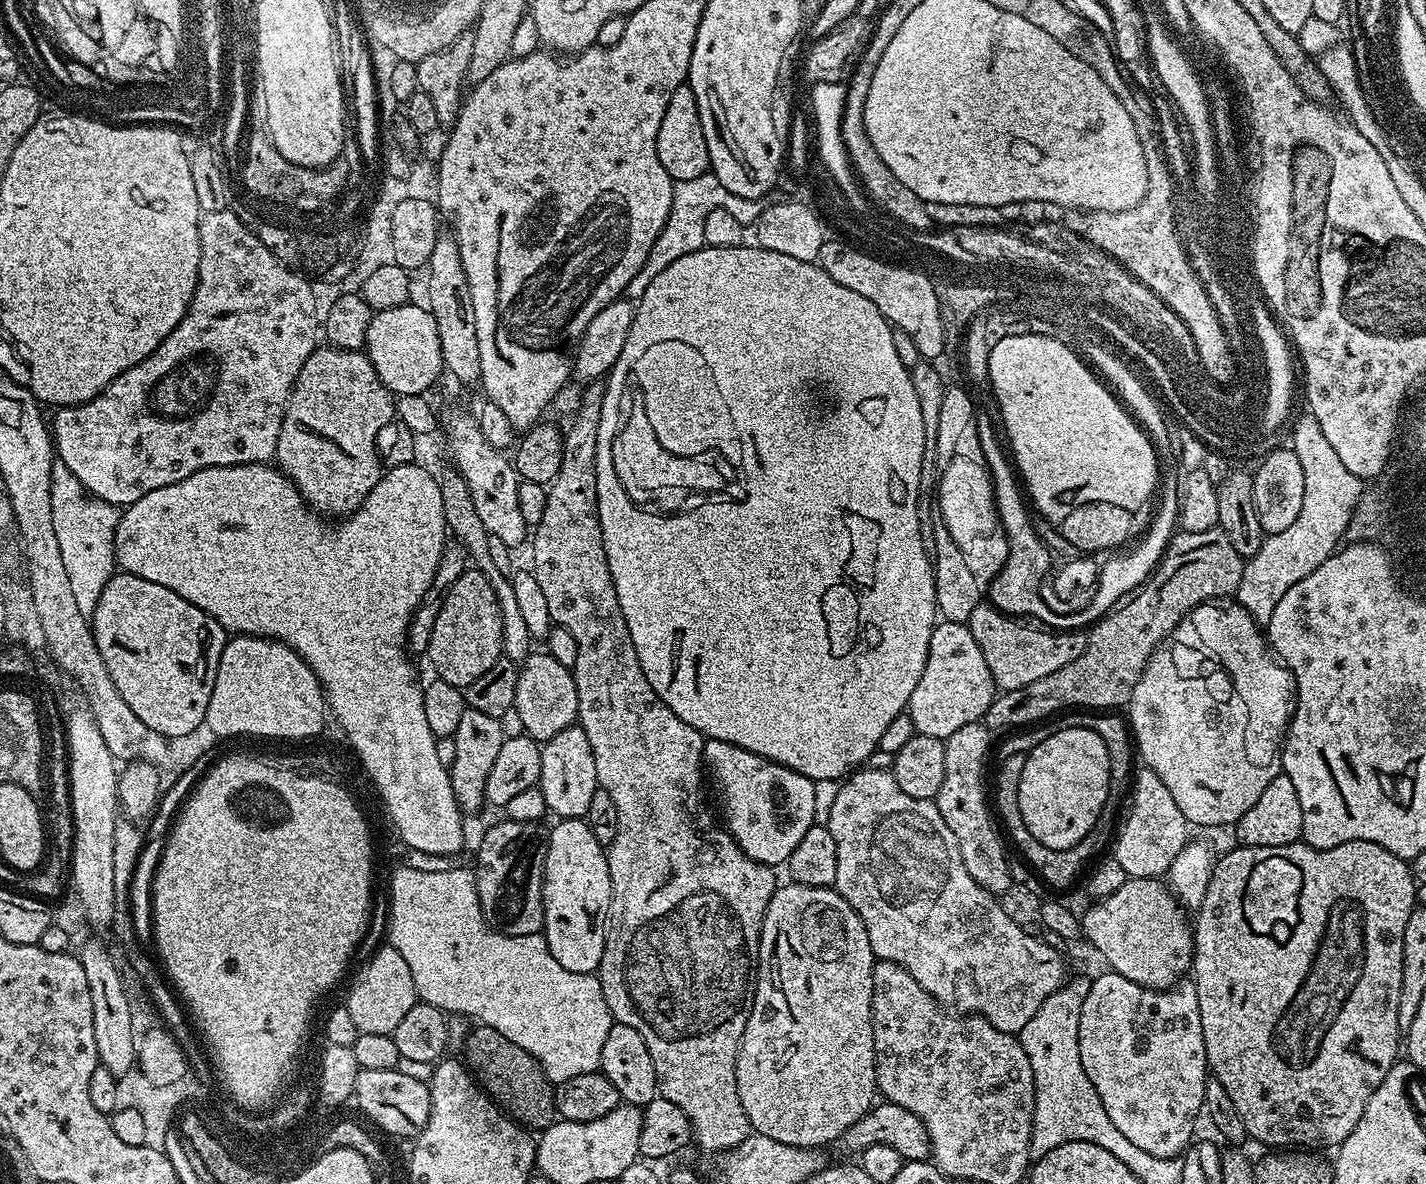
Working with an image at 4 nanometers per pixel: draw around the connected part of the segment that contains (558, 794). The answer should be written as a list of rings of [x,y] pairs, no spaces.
[[[574,723],[554,734],[554,738],[543,741],[540,757],[542,770],[538,786],[546,798],[549,813],[566,820],[583,818],[586,810],[590,810],[590,798],[594,798],[594,790],[598,787],[594,750],[590,750],[590,738],[586,738],[586,730],[582,730],[579,723]]]

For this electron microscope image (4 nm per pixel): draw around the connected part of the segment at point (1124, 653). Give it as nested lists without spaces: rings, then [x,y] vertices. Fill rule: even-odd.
[[[1219,527],[1201,532],[1177,531],[1168,541],[1160,563],[1156,565],[1156,571],[1127,599],[1115,605],[1087,629],[1088,645],[1086,650],[1082,650],[1082,654],[1078,654],[1078,658],[1074,658],[1074,662],[1066,662],[1062,670],[1046,674],[1046,678],[1038,678],[1038,682],[1030,682],[1024,688],[1013,692],[1000,692],[986,710],[983,724],[993,734],[1004,731],[1007,733],[1011,724],[1036,726],[1044,722],[1047,716],[1055,717],[1065,710],[1116,710],[1119,709],[1116,708],[1119,704],[1120,707],[1127,705],[1134,686],[1144,673],[1144,667],[1148,665],[1153,652],[1168,639],[1168,635],[1176,629],[1178,622],[1182,622],[1187,612],[1217,598],[1231,597],[1239,586],[1245,563],[1245,557],[1240,556],[1234,546],[1230,546],[1230,538],[1220,531]]]

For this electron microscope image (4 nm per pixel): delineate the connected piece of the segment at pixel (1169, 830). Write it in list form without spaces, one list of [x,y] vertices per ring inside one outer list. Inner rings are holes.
[[[1141,767],[1135,773],[1134,779],[1130,784],[1130,800],[1132,796],[1132,805],[1128,808],[1128,817],[1123,817],[1118,831],[1110,844],[1110,854],[1126,870],[1126,874],[1134,880],[1154,880],[1163,877],[1170,870],[1174,858],[1188,845],[1190,839],[1190,825],[1187,818],[1178,810],[1174,798],[1170,795],[1170,790],[1166,790],[1166,785],[1154,770]]]

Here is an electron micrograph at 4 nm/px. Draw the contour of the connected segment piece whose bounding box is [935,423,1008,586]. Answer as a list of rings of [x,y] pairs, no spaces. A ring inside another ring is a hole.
[[[975,423],[961,431],[960,439],[956,440],[954,458],[950,458],[950,466],[939,469],[935,503],[942,514],[942,522],[946,522],[946,530],[950,530],[950,538],[954,538],[958,550],[962,550],[962,558],[966,558],[966,567],[970,569],[970,574],[974,574],[974,582],[981,586],[991,584],[1006,562],[1008,543],[998,518],[992,475],[988,473],[988,463],[982,454]]]

